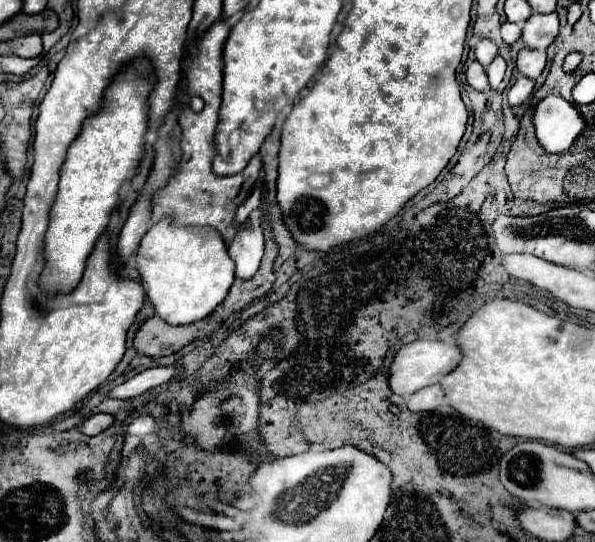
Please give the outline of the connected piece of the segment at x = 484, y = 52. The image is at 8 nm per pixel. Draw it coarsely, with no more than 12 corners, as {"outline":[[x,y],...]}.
{"outline":[[479,40],[475,48],[477,62],[489,68],[497,56],[491,40]]}

